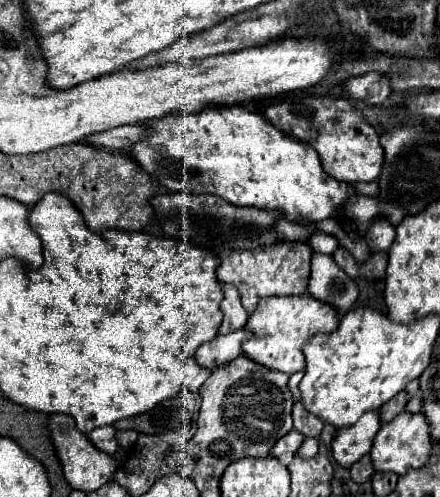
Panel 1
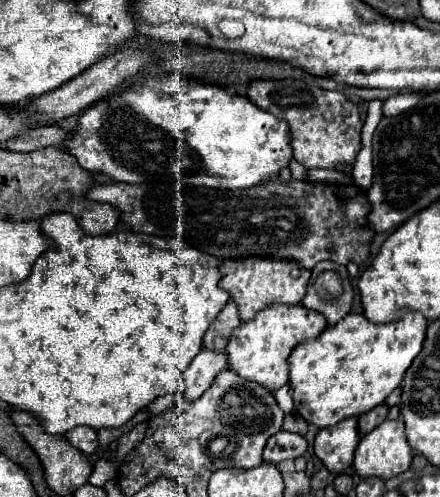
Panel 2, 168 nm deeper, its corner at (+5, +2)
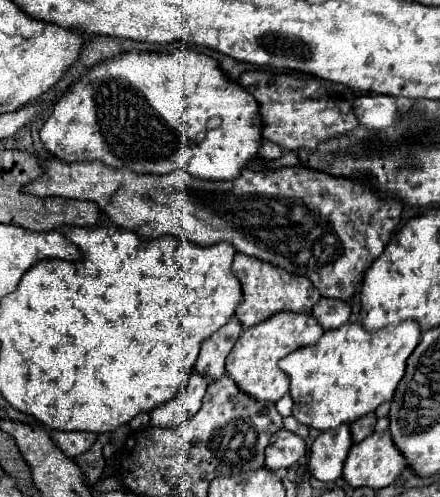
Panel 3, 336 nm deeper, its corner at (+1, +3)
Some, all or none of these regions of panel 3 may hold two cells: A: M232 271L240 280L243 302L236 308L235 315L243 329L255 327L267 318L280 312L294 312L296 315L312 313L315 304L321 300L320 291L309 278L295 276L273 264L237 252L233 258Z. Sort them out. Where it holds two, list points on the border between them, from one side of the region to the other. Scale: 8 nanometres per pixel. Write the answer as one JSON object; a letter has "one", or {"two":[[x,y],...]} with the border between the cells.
{"A":"one"}

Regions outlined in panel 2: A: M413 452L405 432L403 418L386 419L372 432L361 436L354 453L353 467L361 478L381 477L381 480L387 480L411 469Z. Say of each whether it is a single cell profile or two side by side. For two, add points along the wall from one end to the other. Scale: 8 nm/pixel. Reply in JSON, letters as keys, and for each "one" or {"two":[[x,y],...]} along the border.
{"A":"one"}

